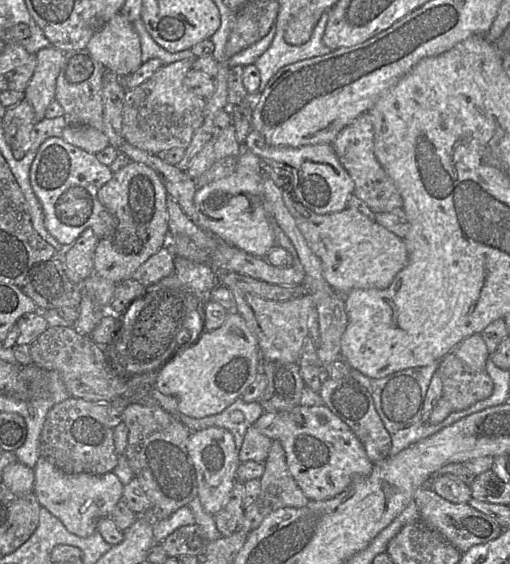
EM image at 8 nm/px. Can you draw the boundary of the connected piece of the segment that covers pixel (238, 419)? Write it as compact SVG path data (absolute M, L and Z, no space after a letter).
M242 398L237 399L222 413L203 418L193 418L178 413L178 418L192 432L209 427L220 427L229 430L235 440L237 451L240 450L247 429L264 413L259 402L246 403Z

